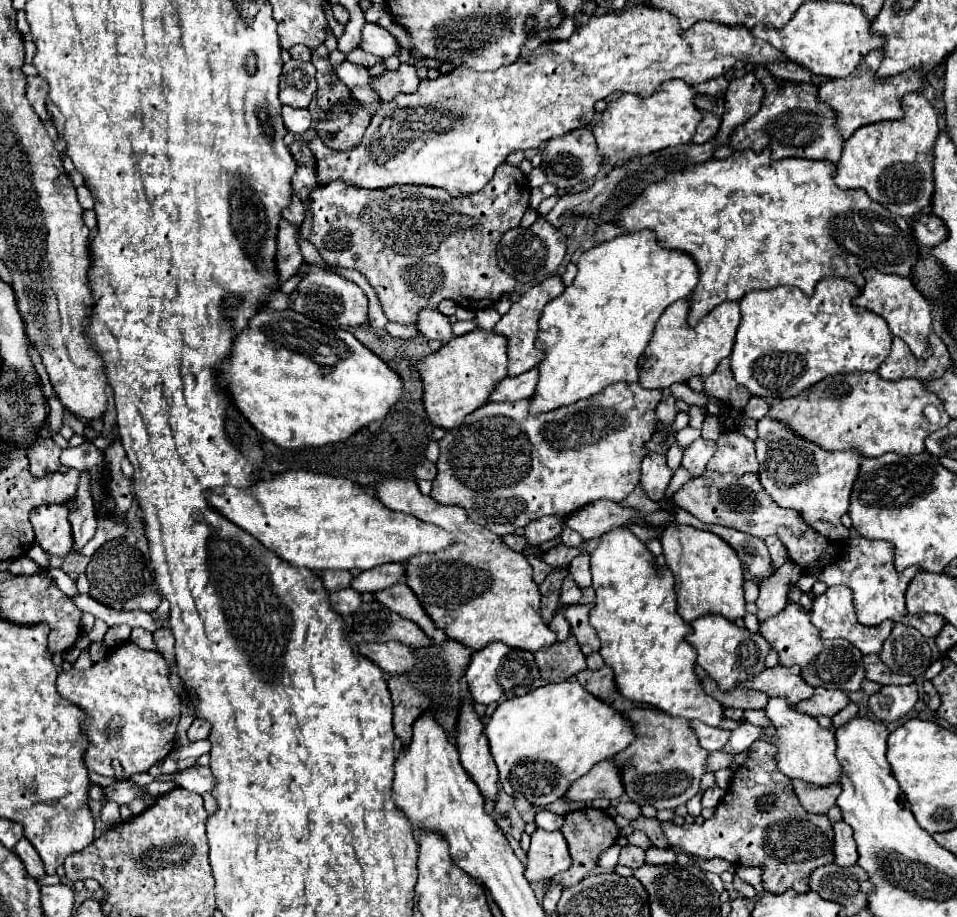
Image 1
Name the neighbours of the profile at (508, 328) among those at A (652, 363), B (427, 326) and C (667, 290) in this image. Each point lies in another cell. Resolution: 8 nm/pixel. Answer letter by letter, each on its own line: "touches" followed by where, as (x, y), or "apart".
A: apart
B: apart
C: touches (538, 326)

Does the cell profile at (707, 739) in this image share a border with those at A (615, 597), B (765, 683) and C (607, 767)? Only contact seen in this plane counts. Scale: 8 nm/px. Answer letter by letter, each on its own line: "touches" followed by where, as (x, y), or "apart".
A: touches (704, 723)
B: apart
C: apart

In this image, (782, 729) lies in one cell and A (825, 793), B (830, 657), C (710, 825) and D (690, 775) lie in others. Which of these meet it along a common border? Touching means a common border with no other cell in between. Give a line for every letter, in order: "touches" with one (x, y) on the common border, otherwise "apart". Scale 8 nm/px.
A: touches (813, 783)
B: apart
C: touches (777, 765)
D: apart

